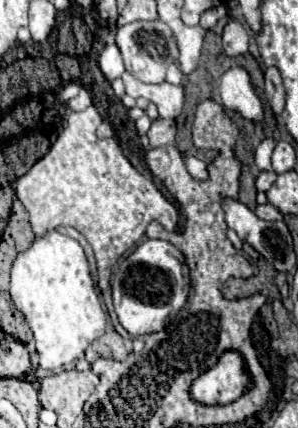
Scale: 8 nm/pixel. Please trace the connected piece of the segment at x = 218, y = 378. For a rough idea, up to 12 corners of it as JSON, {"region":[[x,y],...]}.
{"region":[[239,351],[191,385],[203,405],[229,405],[251,387]]}

